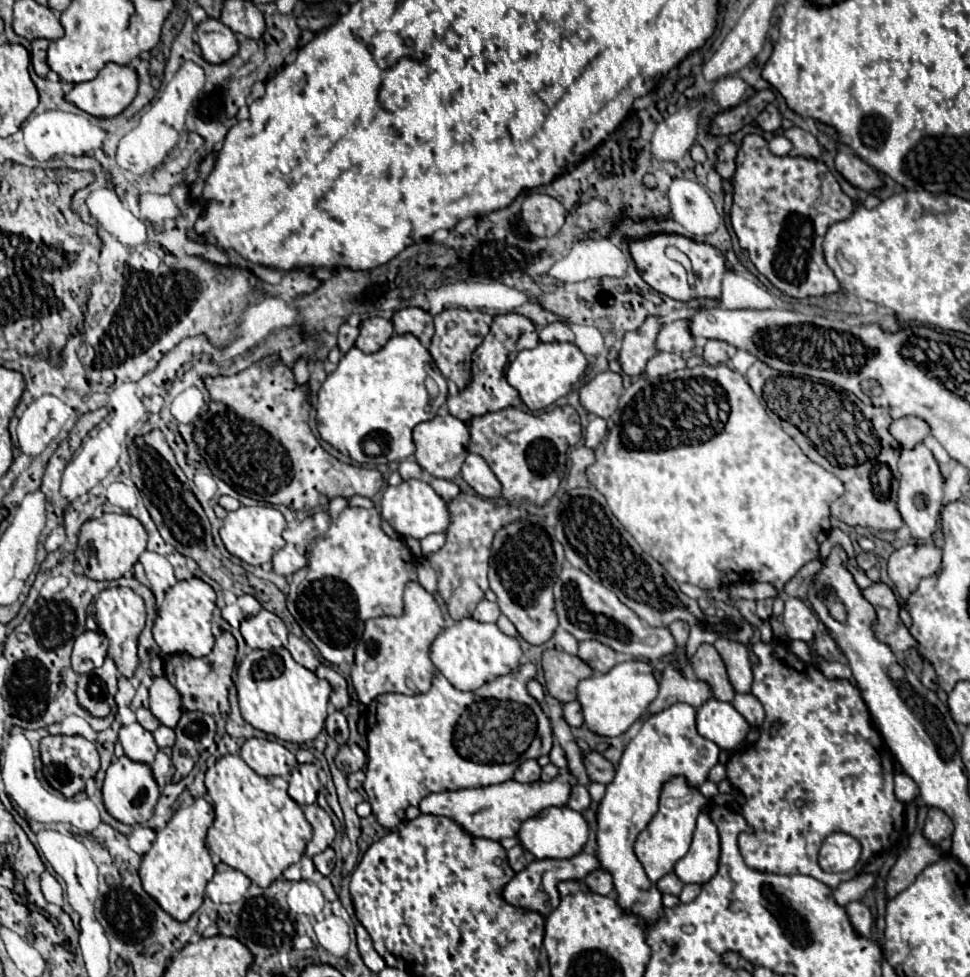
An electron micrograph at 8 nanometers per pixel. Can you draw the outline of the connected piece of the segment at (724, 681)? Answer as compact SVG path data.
M709 643L699 645L699 649L691 657L691 667L693 667L693 673L695 673L697 679L711 683L715 699L733 701L735 689L729 683L723 659L721 659L721 655L717 653L717 649L713 645L709 645Z

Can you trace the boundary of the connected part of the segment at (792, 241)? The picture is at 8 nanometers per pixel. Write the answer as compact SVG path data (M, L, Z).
M747 135L739 147L739 153L737 153L737 171L731 179L731 185L733 185L733 207L731 207L731 225L733 225L733 231L741 243L743 249L749 251L749 259L753 261L753 265L759 269L759 273L763 273L779 291L795 297L795 299L803 299L803 297L811 297L811 295L825 295L825 293L835 293L839 289L839 281L837 277L833 275L833 271L829 269L829 265L825 263L825 257L823 257L823 249L821 249L821 243L823 243L823 237L829 229L829 225L841 221L841 219L847 219L851 213L853 213L853 201L841 191L837 179L833 177L833 173L829 171L829 167L821 161L821 159L805 159L805 157L777 157L769 151L769 145L767 141L761 137L761 135Z

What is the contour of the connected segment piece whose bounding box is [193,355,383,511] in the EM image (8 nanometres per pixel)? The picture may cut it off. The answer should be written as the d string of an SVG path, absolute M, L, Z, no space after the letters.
M277 355L263 357L237 375L203 377L203 383L211 401L207 413L203 413L203 421L195 423L193 441L211 473L231 485L237 493L271 505L285 505L293 511L311 511L315 507L327 507L335 497L373 497L381 489L383 477L377 469L341 463L319 445L309 429L309 385L297 385L293 371L285 367Z

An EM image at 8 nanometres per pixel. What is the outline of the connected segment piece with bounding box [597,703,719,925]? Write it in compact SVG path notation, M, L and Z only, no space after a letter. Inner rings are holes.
M675 703L643 721L641 731L623 751L613 783L607 785L607 793L597 811L597 859L601 861L601 867L613 875L613 885L619 893L619 905L625 911L635 913L645 925L659 919L663 903L657 885L647 879L641 863L633 853L635 837L655 815L661 785L665 781L675 775L685 775L689 785L699 787L707 779L709 769L717 763L717 757L719 747L697 733L695 709L685 703Z

